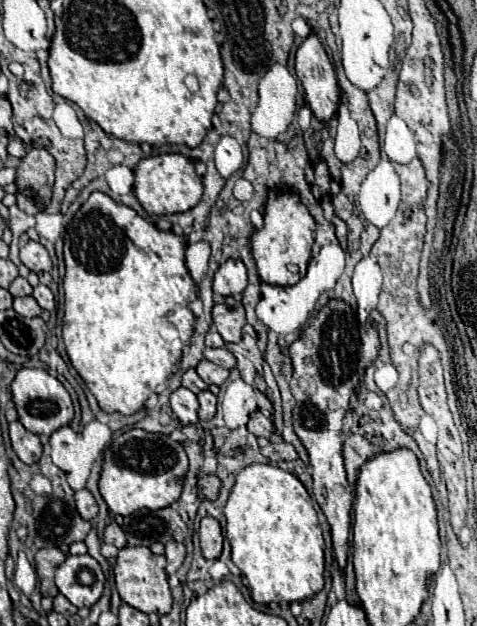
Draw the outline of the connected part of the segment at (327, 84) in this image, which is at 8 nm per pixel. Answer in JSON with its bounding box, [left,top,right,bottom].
[296,32,340,122]

